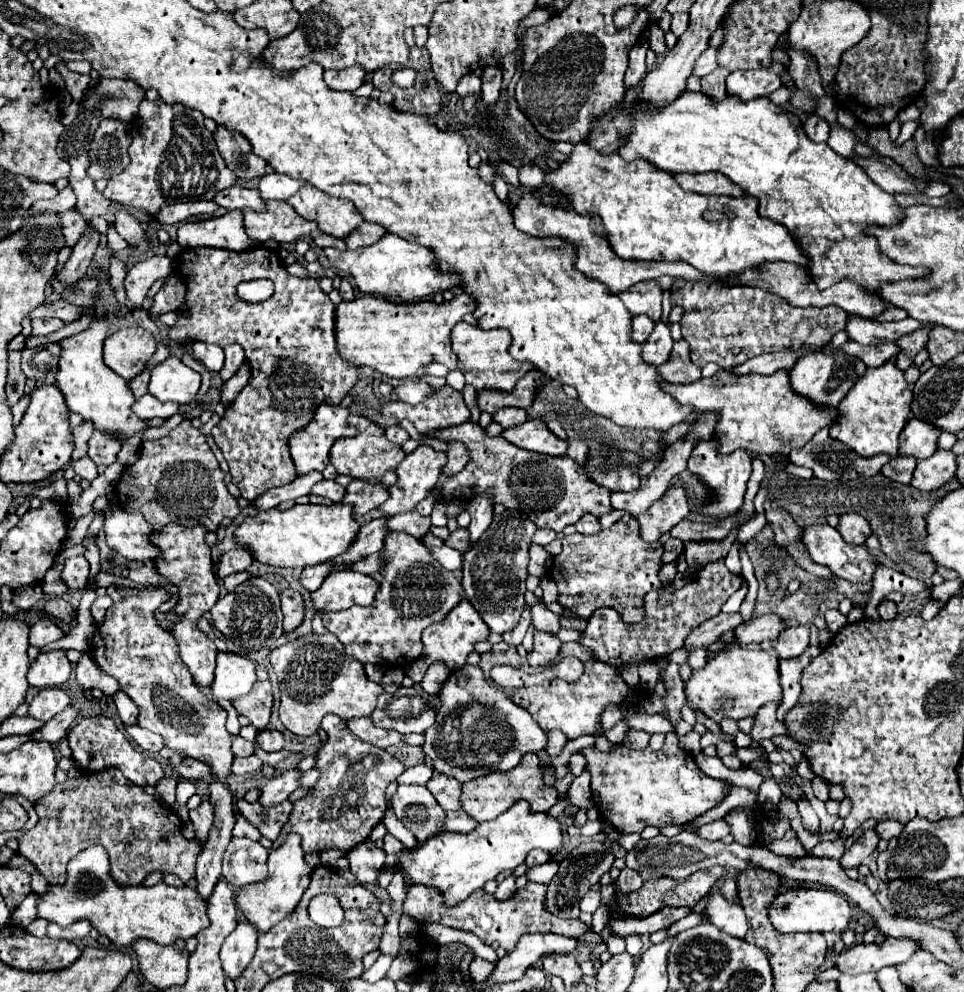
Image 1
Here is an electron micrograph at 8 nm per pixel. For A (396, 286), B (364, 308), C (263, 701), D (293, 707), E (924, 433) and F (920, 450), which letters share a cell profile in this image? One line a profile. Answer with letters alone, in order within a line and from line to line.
A
B
C
D
E F

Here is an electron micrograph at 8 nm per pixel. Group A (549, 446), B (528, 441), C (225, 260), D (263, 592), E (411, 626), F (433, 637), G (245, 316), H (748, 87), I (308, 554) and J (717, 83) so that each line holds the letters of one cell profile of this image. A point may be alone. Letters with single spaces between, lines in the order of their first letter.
A B
C G
D
E
F
H
I
J

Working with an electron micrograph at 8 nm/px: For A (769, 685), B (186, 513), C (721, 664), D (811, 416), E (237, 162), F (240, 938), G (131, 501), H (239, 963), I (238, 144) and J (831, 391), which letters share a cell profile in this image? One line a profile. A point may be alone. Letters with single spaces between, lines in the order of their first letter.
A C
B G
D
E I
F H
J

